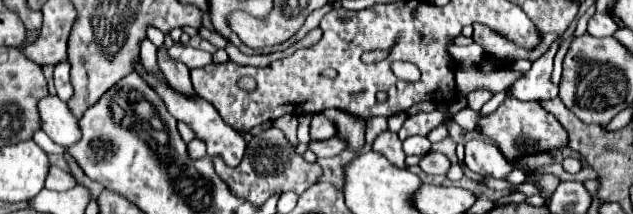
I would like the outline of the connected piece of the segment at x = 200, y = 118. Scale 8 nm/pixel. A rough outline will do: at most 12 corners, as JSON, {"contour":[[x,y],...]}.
{"contour":[[136,71],[160,93],[170,115],[190,125],[206,151],[238,167],[246,141],[208,101],[180,95]]}

